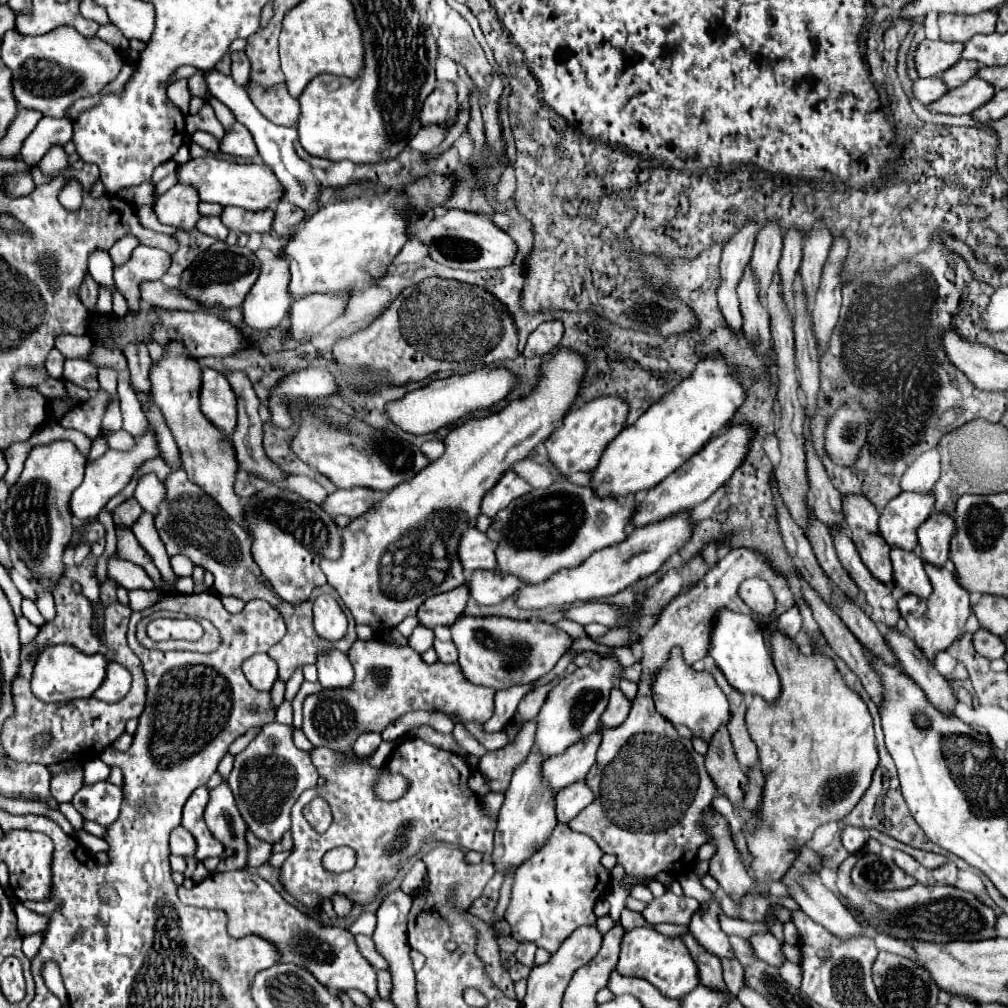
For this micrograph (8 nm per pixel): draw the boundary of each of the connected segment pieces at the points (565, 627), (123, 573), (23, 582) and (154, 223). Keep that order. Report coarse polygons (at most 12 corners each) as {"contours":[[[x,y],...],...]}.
{"contours":[[[564,619],[555,623],[573,639],[587,636],[584,627]],[[110,559],[107,575],[127,590],[154,589],[145,572]],[[23,561],[9,575],[21,595],[35,602],[36,588]],[[138,207],[138,215],[142,227],[172,233],[174,227],[162,225],[152,207]]]}

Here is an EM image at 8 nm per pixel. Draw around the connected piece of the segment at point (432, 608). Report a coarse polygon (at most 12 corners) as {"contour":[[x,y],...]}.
{"contour":[[468,585],[420,607],[422,627],[450,627],[468,601]]}

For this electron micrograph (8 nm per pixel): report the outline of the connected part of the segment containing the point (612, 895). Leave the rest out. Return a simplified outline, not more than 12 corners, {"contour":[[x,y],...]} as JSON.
{"contour":[[614,880],[607,895],[610,917],[620,925],[620,914],[625,908],[627,892]]}

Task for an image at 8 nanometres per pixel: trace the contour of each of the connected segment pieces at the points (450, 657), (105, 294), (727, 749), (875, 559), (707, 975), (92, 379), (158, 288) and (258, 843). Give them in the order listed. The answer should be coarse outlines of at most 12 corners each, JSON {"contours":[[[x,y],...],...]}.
{"contours":[[[434,641],[442,663],[456,663],[456,645],[452,641]],[[100,285],[96,311],[112,313],[112,293]],[[726,725],[716,731],[704,759],[716,787],[742,801],[746,775]],[[842,495],[844,521],[864,565],[892,581],[890,547],[878,511],[862,495]],[[690,933],[686,943],[702,985],[726,989],[720,959],[708,955]],[[66,359],[64,379],[98,391],[98,369],[84,359]],[[162,281],[140,283],[144,305],[178,311],[200,311],[178,289]],[[248,831],[248,865],[264,865],[272,853],[272,845]]]}

